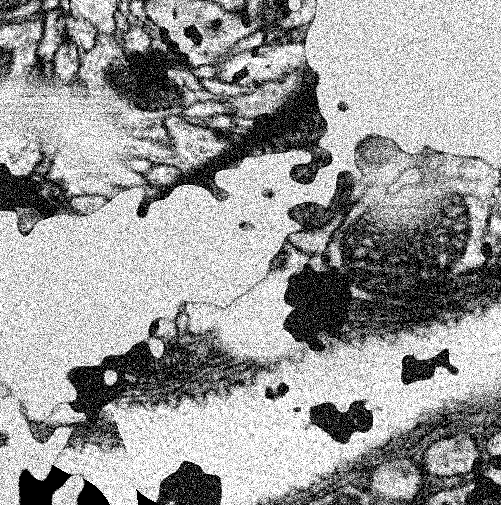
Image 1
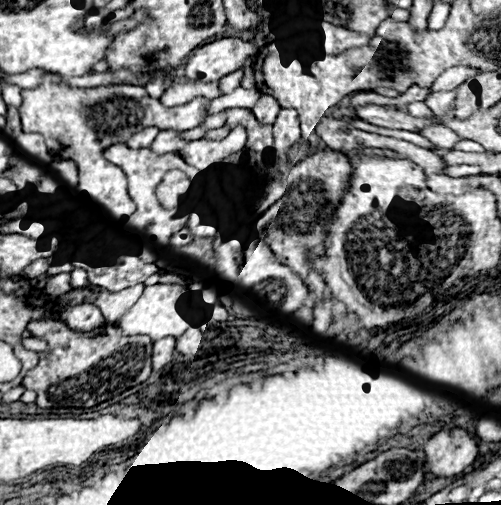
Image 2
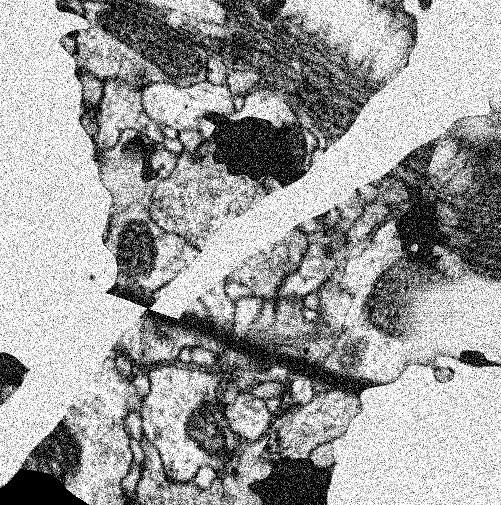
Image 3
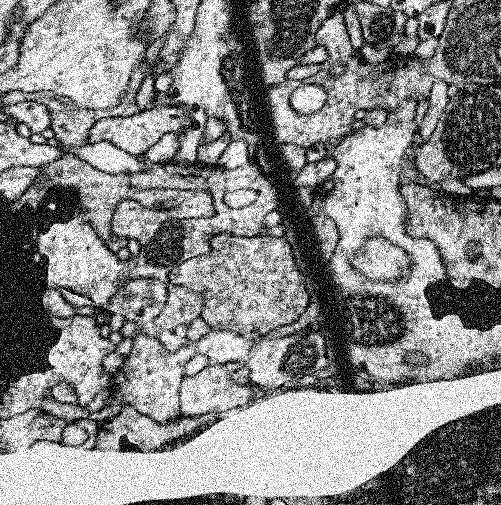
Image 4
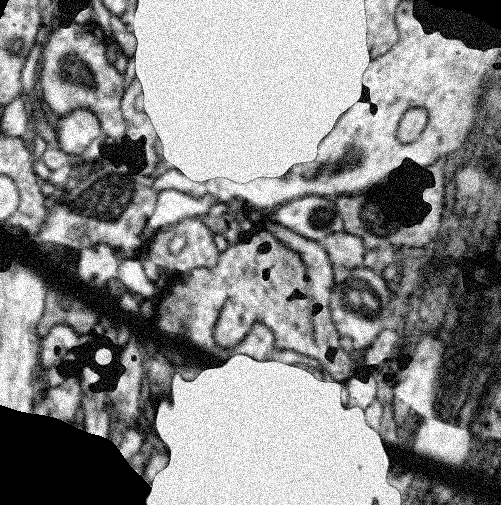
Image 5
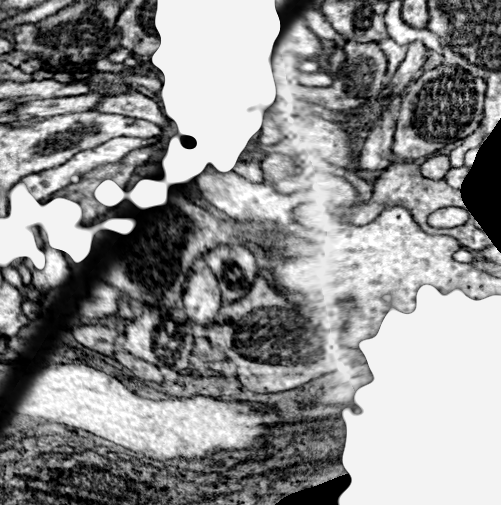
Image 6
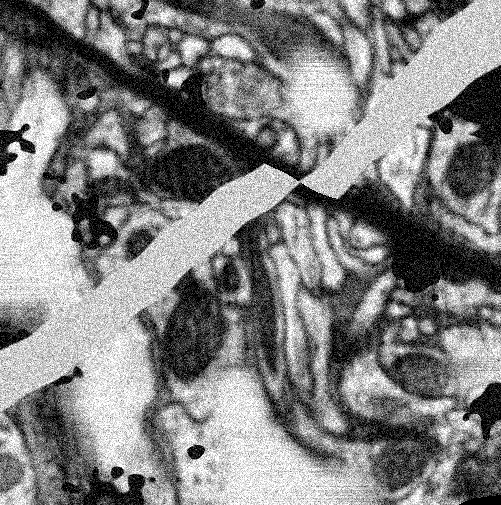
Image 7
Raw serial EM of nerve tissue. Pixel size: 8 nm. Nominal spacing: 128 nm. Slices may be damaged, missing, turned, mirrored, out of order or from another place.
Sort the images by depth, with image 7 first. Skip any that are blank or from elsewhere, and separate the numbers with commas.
7, 6, 5, 4, 3, 2, 1

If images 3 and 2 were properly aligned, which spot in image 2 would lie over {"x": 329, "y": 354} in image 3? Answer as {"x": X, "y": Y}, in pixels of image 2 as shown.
{"x": 306, "y": 180}

